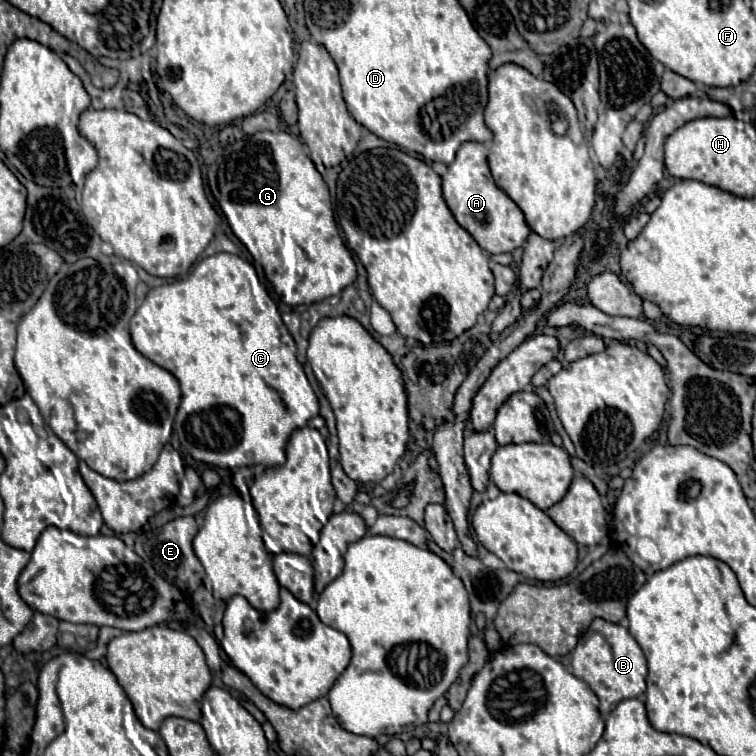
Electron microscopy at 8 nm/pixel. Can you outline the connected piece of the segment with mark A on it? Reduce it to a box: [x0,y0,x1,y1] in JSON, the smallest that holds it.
[442,143,530,253]

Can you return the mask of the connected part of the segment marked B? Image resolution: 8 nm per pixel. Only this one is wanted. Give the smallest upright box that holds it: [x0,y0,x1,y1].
[572,619,648,717]

